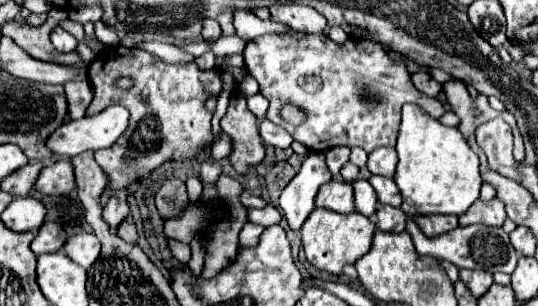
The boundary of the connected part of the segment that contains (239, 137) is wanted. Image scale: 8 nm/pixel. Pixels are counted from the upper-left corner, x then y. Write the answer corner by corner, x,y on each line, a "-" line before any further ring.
240,90
232,92
228,110
220,126
226,134
232,136
234,148
230,154
230,162
240,174
244,174
250,166
258,164
264,158
264,146
258,134
256,116
248,110
246,96

